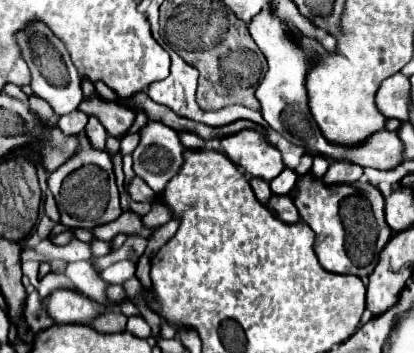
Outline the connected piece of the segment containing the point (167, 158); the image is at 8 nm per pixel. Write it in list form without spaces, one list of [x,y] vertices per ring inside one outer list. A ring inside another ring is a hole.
[[[148,122],[140,128],[140,144],[132,152],[134,172],[158,194],[168,184],[170,176],[182,166],[184,146],[178,140],[176,130]]]

